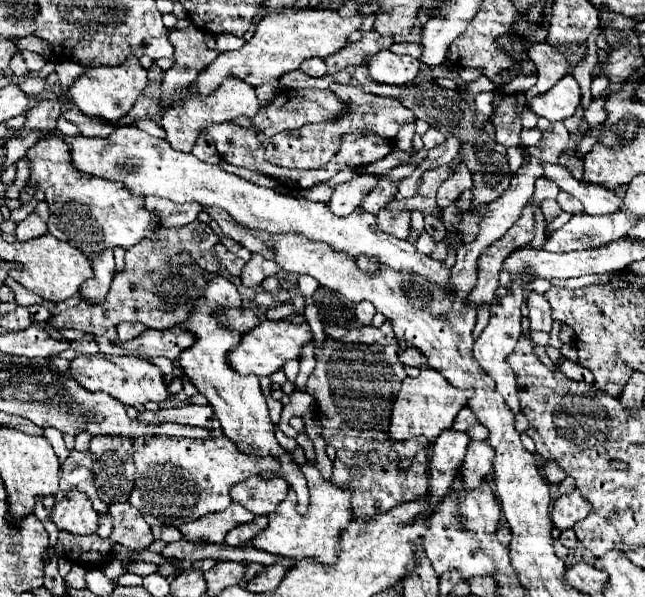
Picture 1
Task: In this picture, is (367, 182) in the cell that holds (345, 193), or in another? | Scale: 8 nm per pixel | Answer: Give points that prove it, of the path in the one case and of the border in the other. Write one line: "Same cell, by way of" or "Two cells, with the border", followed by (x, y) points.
Same cell, by way of (356, 187)

